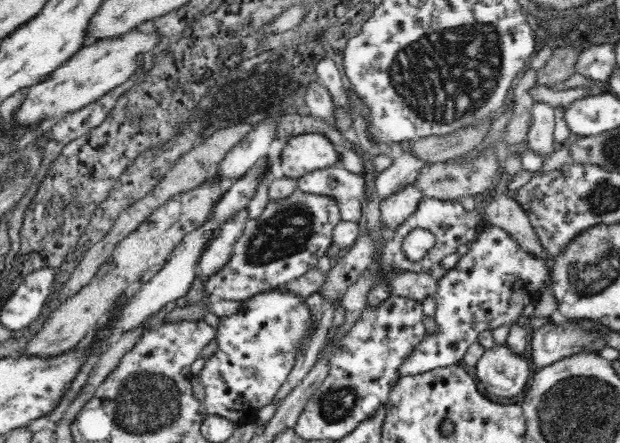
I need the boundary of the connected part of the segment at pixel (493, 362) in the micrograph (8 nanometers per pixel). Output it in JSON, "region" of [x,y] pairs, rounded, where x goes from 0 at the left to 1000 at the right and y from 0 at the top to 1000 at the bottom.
{"region":[[[797,777],[779,795],[761,844],[781,876],[784,896],[826,903],[848,880],[855,822],[844,799],[832,799],[818,777]]]}

